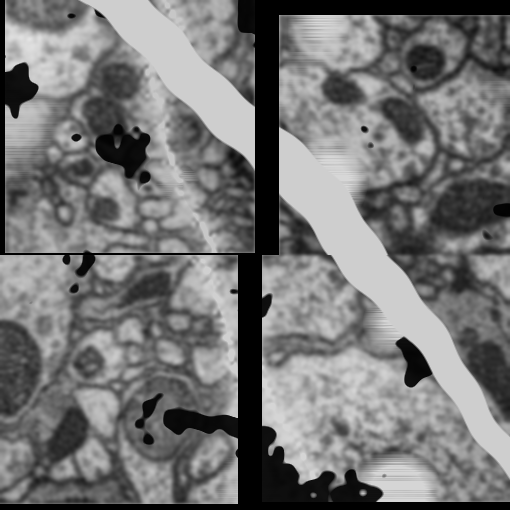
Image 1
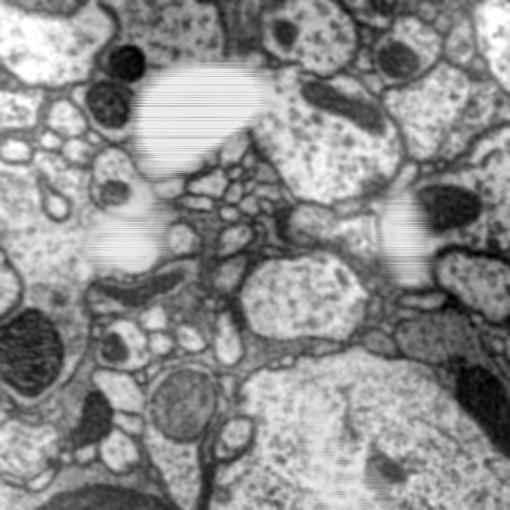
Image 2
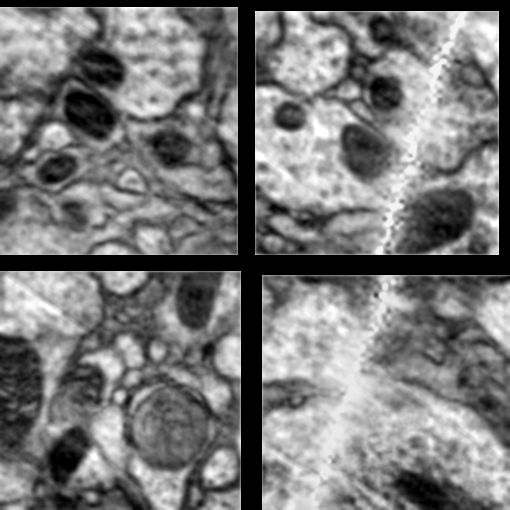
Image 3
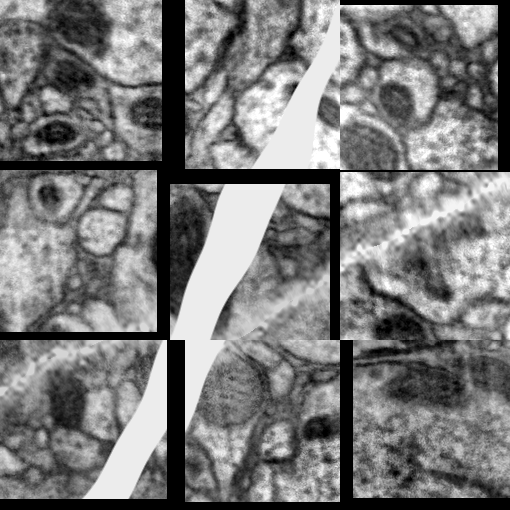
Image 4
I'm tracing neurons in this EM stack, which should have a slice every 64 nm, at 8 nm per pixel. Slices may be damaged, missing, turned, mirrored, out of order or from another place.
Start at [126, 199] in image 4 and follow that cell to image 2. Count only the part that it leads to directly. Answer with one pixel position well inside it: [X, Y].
[182, 240]

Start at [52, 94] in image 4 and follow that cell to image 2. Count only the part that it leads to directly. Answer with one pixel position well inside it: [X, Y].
[65, 119]

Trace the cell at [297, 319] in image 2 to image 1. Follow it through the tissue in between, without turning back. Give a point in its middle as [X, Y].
[300, 292]

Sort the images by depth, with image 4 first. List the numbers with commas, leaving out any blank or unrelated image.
4, 3, 1, 2

